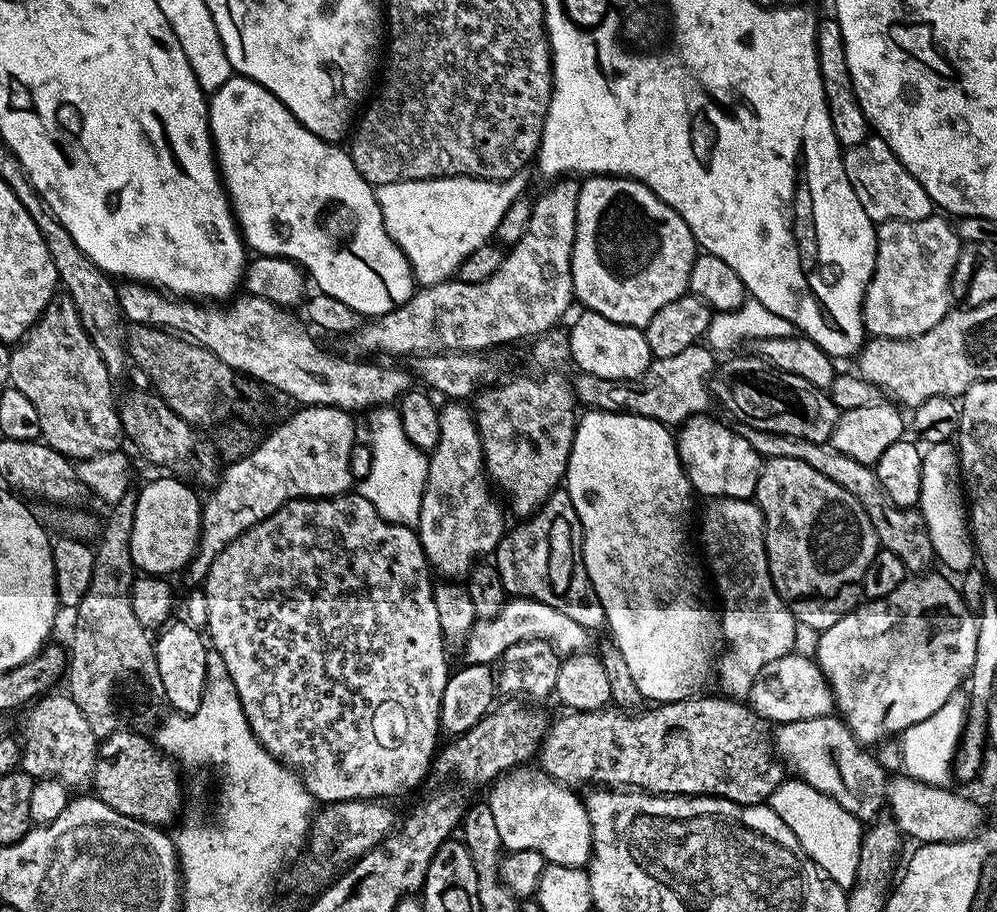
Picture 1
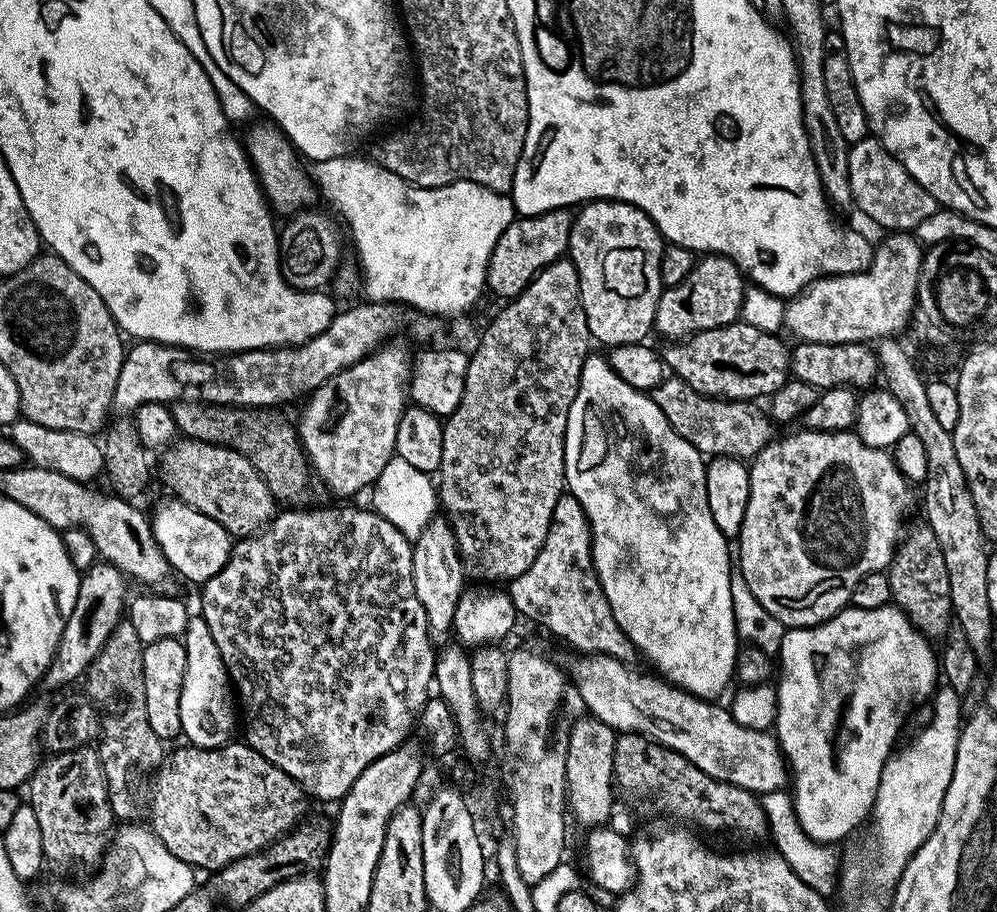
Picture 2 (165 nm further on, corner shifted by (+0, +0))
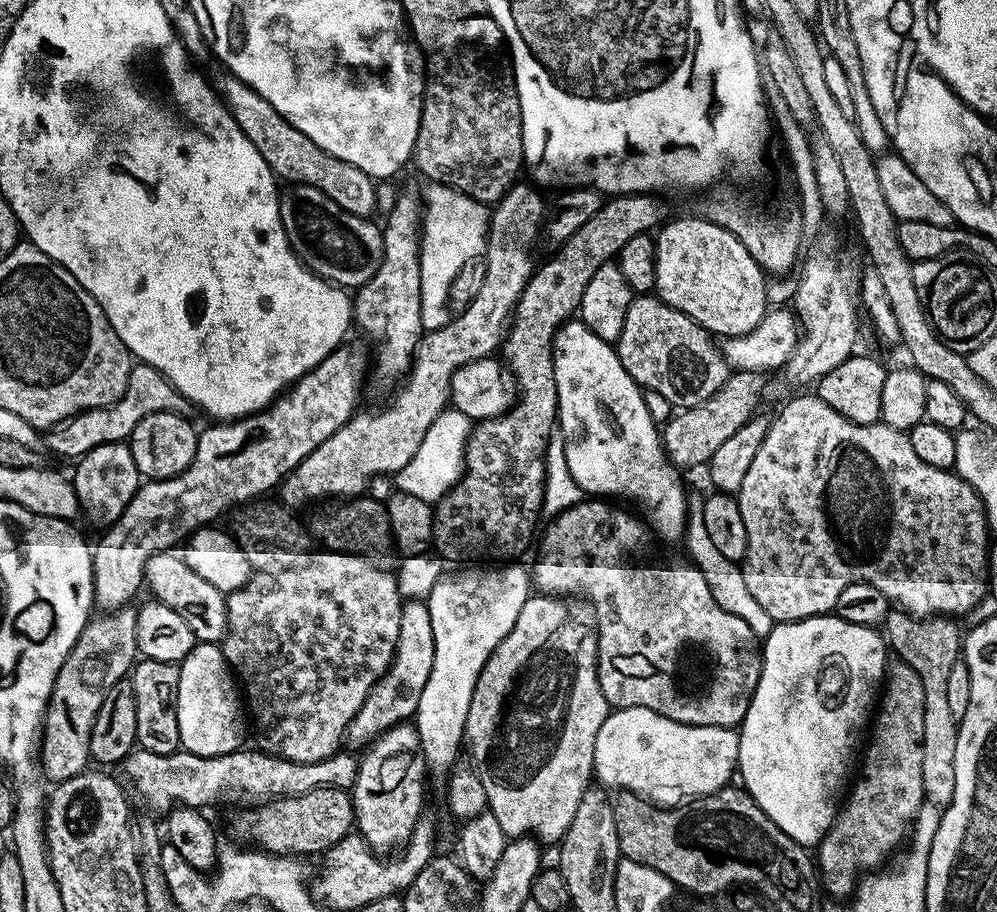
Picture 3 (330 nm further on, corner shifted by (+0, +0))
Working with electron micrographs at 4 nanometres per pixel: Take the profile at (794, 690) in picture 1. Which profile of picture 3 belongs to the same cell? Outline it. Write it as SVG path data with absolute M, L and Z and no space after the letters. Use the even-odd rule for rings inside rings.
M646 706L609 711L594 742L594 776L605 789L633 792L661 806L714 794L731 781L728 779L734 776L739 762L740 733L736 728L679 724L646 710Z

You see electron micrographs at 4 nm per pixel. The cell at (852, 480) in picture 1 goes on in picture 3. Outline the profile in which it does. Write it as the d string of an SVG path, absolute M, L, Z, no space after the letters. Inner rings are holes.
M899 610L889 611L882 625L886 643L893 653L898 655L899 663L910 666L914 674L922 682L924 691L924 709L922 710L922 786L927 803L947 806L954 798L954 750L958 750L958 722L950 714L950 705L946 695L946 685L950 678L950 670L962 656L962 631L952 618L936 618L931 622L921 622L917 617Z

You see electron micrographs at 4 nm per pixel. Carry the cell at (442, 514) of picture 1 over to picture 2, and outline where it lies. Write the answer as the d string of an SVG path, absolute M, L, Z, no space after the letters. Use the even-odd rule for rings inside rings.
M433 518L413 543L412 573L418 602L422 602L426 610L429 632L436 638L446 635L447 632L449 635L453 631L452 619L460 601L460 594L466 587L466 573L464 561L460 559L460 551L456 549L452 526L447 519Z

